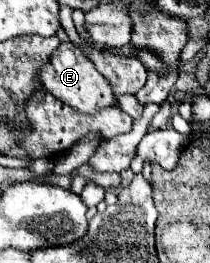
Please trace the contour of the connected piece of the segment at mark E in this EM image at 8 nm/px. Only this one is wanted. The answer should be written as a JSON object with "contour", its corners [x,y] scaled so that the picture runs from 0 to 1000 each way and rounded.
{"contour":[[[333,156],[295,163],[276,179],[276,194],[257,194],[238,247],[200,255],[190,300],[200,300],[200,323],[219,346],[238,346],[267,376],[286,376],[295,392],[352,407],[362,422],[381,422],[400,437],[448,437],[476,414],[562,399],[562,376],[533,346],[533,323],[457,270],[448,240]]]}

